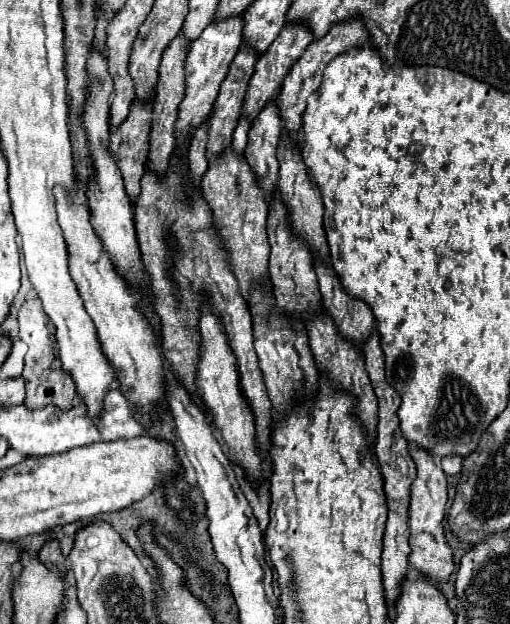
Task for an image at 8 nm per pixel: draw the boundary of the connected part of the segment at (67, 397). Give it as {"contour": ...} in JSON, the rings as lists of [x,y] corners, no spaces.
{"contour":[[[39,300],[33,302],[25,302],[19,310],[19,336],[21,340],[29,346],[27,354],[25,354],[25,370],[23,370],[23,378],[27,382],[27,398],[25,398],[25,406],[27,408],[45,408],[45,406],[55,406],[61,410],[69,410],[73,408],[73,400],[75,400],[75,384],[73,380],[63,372],[61,368],[61,360],[57,356],[57,344],[55,344],[55,328],[51,324],[51,320],[47,318],[47,314],[41,308]]]}

